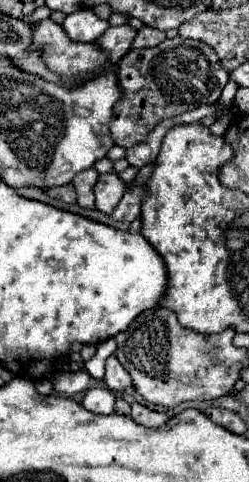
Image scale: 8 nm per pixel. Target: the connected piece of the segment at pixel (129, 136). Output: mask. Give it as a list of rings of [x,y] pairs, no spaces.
[[[174,37],[152,49],[130,49],[118,63],[118,83],[122,99],[110,119],[110,137],[116,145],[128,149],[142,143],[162,119],[216,103],[228,83],[228,71],[222,69],[214,49],[206,43]]]

